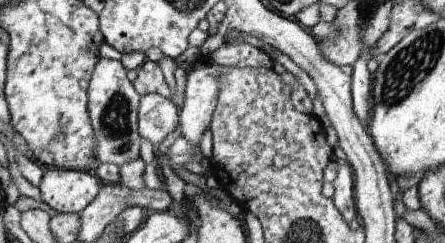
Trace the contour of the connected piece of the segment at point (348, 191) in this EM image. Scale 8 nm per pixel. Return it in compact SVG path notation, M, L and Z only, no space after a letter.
M347 162L339 165L339 172L337 172L333 184L335 192L333 192L332 199L341 216L348 223L354 218L359 219L355 204L353 171Z

